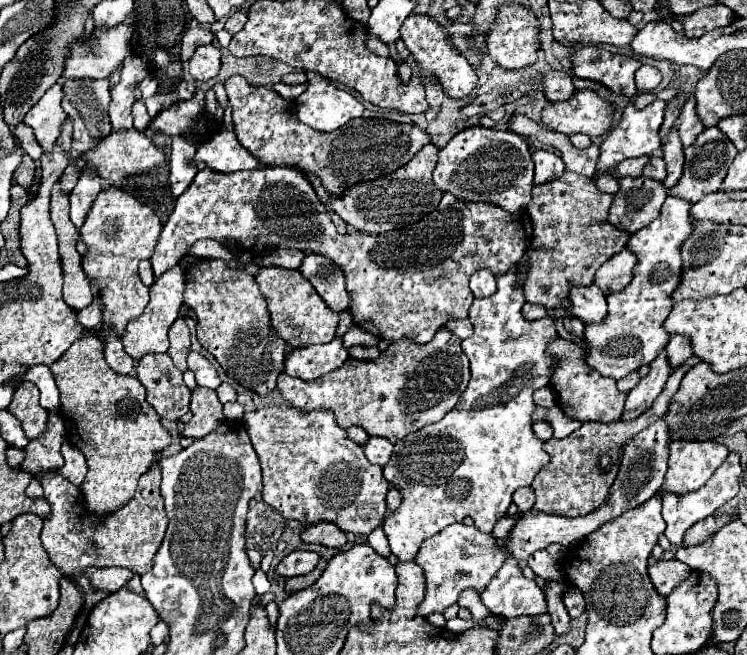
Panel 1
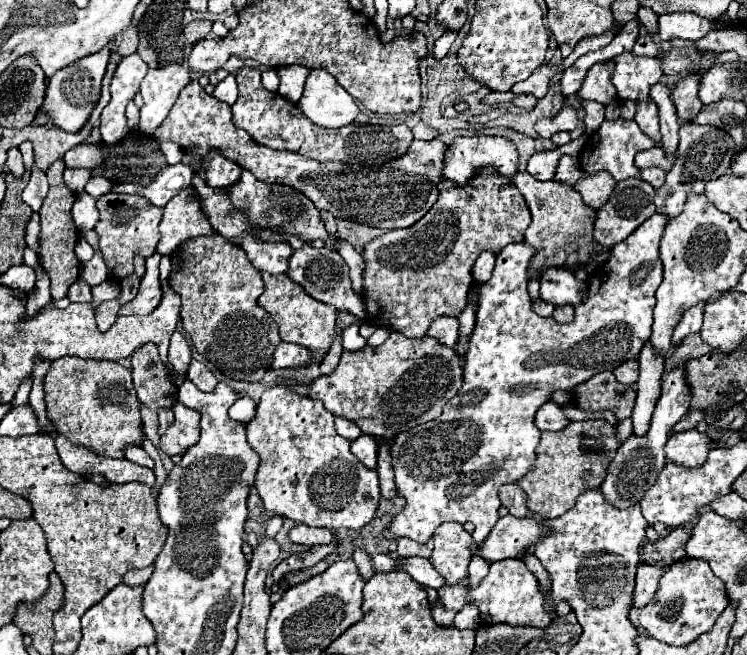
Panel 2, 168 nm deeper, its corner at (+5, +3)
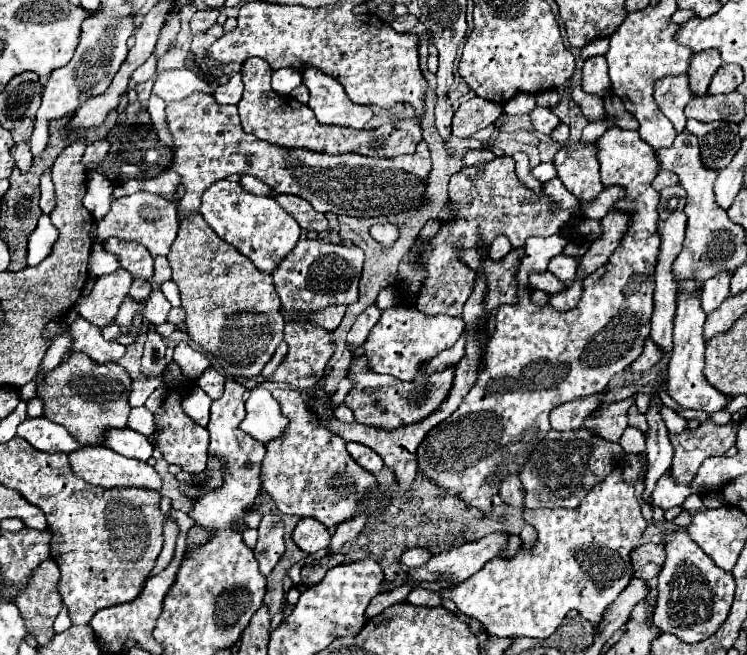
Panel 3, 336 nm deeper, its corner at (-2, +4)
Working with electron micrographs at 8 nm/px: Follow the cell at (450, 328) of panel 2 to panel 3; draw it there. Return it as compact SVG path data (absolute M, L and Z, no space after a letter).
M395 305L383 311L383 317L369 331L367 341L359 349L355 349L353 355L365 355L369 359L369 367L375 367L375 373L389 373L399 379L413 379L417 367L431 361L439 351L453 347L463 329L465 323L459 317L427 317L417 309Z

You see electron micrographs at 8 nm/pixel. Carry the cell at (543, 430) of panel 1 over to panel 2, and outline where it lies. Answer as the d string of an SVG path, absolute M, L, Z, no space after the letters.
M546 402L536 414L536 426L540 430L554 430L554 432L558 432L558 430L566 428L568 424L570 424L570 420L564 416L562 406L558 406L556 402Z

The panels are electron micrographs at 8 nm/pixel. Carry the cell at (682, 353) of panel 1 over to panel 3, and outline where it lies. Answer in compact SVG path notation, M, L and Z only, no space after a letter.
M715 275L715 279L709 279L703 285L699 299L705 313L715 311L729 297L729 281L731 281L731 275Z

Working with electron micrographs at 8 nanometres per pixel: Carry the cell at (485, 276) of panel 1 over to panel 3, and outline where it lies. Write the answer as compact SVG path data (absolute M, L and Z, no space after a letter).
M499 237L499 239L495 239L495 243L491 243L491 247L489 247L489 257L491 257L493 261L499 261L499 259L503 259L509 251L511 251L509 239L507 239L507 237Z

